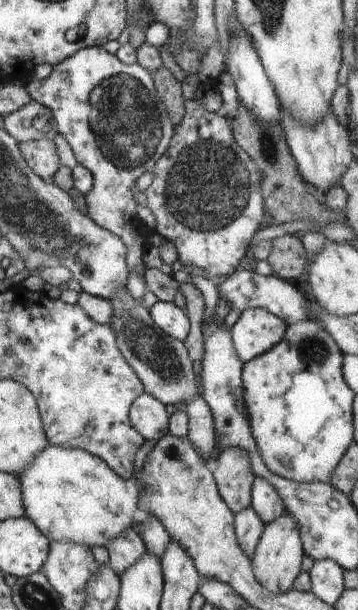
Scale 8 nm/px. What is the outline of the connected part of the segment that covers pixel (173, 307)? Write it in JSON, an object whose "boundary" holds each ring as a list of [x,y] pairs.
{"boundary":[[[156,302],[150,309],[149,315],[153,323],[167,335],[181,340],[188,336],[190,323],[187,314],[183,309],[173,302]]]}

